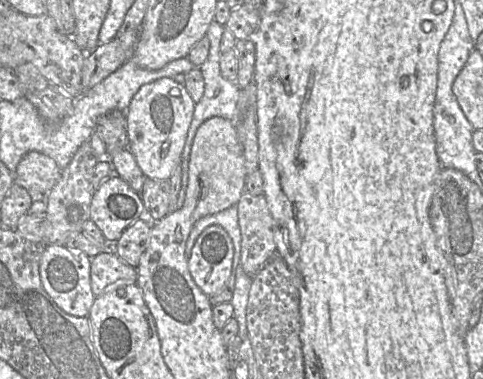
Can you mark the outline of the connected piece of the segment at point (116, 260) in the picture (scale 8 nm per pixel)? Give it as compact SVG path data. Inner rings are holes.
M101 252L91 258L90 282L91 290L95 298L100 296L108 285L111 285L120 279L136 283L136 268L121 260L115 252Z

